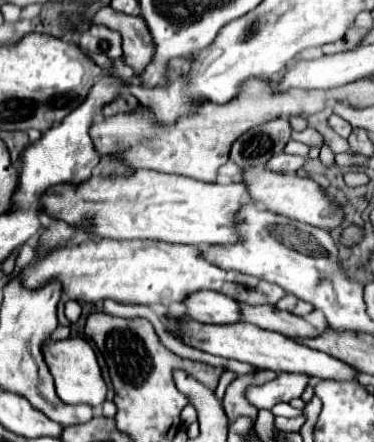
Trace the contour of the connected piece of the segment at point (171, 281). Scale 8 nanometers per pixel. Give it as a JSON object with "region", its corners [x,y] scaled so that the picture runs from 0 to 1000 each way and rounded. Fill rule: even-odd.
{"region":[[[265,541],[265,545],[222,545],[206,559],[163,559],[163,568],[136,568],[131,577],[110,581],[99,595],[83,595],[67,613],[56,613],[56,631],[72,649],[110,649],[115,640],[152,631],[168,645],[168,658],[206,681],[275,681],[281,706],[329,717],[382,717],[396,722],[430,774],[471,803],[521,817],[607,830],[628,844],[666,844],[682,839],[660,821],[596,812],[489,778],[449,749],[436,724],[439,708],[468,706],[468,688],[481,688],[521,658],[570,654],[602,663],[639,686],[660,690],[735,690],[767,663],[714,636],[698,636],[676,622],[655,622],[639,613],[591,609],[575,595],[553,590],[543,568],[521,554],[473,554],[473,550],[436,550],[436,545],[307,545],[307,541]],[[307,681],[318,681],[307,683]],[[326,686],[372,686],[348,692]]]}

